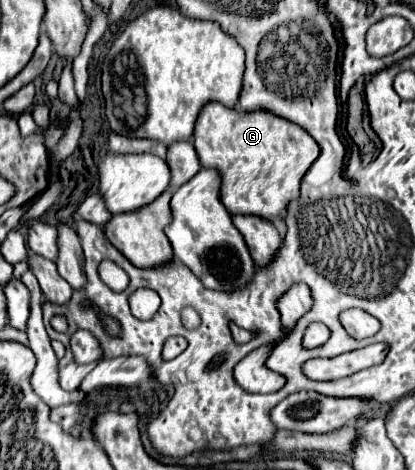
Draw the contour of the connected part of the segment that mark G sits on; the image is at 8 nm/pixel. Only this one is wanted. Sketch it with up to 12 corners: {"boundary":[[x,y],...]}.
{"boundary":[[206,103],[194,125],[230,213],[278,217],[318,143],[270,111]]}

